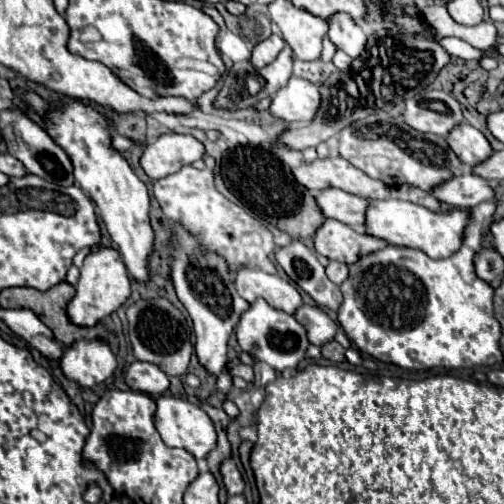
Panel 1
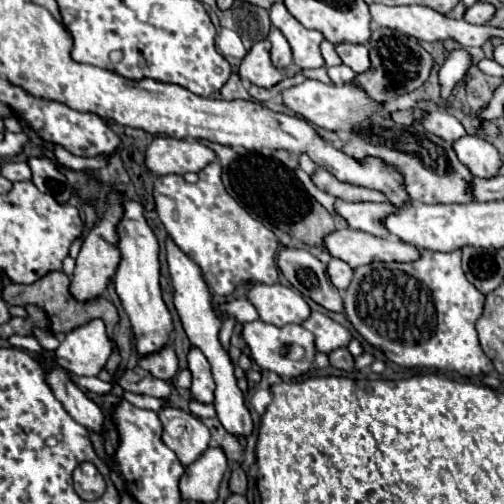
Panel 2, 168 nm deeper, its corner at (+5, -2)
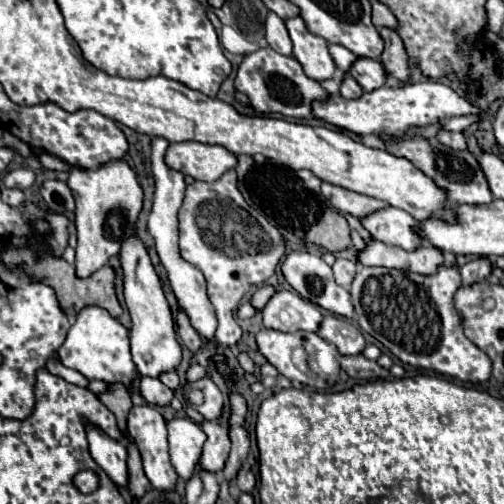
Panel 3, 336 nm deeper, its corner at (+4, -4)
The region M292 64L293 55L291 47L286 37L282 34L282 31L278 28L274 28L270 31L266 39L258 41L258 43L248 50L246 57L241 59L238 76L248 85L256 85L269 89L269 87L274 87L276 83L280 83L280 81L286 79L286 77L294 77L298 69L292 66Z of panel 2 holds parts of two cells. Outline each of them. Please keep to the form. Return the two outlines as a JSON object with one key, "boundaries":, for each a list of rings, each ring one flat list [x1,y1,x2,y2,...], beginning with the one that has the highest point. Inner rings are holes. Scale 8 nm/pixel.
{"boundaries":[[[278,28,272,29,268,34,268,40,272,42,271,59,275,67,289,67,293,64,291,47,286,37]],[[268,38,258,41,241,59,238,76,248,85,274,87,286,77,294,77,298,69,294,66,275,67,271,59,272,42]]]}

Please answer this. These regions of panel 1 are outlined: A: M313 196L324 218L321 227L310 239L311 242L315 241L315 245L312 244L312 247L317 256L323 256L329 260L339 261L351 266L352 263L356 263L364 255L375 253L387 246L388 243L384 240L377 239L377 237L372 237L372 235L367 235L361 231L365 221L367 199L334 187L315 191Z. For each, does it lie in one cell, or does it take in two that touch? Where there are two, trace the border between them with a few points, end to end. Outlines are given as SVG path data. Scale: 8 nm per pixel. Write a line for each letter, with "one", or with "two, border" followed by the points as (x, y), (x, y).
A: two, border (324, 218), (335, 218), (360, 229)

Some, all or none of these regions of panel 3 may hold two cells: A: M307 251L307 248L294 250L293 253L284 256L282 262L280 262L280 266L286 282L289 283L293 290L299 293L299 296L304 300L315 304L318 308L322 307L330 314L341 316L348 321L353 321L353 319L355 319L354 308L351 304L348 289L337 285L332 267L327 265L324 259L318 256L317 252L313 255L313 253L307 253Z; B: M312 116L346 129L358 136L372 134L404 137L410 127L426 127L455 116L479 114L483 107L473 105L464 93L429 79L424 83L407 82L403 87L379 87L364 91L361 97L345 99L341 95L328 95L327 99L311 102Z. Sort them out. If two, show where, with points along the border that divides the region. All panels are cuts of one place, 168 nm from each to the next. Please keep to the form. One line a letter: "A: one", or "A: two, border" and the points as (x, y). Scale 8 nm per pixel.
A: one
B: one

